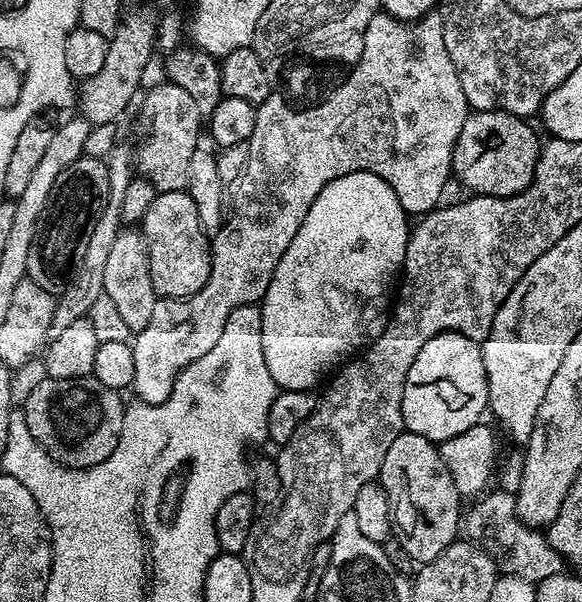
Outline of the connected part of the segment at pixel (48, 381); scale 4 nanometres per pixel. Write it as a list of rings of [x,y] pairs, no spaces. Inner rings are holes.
[[[40,378],[40,382],[28,392],[27,399],[21,402],[21,413],[25,416],[25,424],[29,424],[29,432],[33,432],[33,440],[37,440],[53,460],[71,470],[87,470],[93,464],[101,464],[109,452],[117,448],[121,436],[125,402],[119,399],[122,398],[120,391],[105,388],[105,384],[94,380]]]

